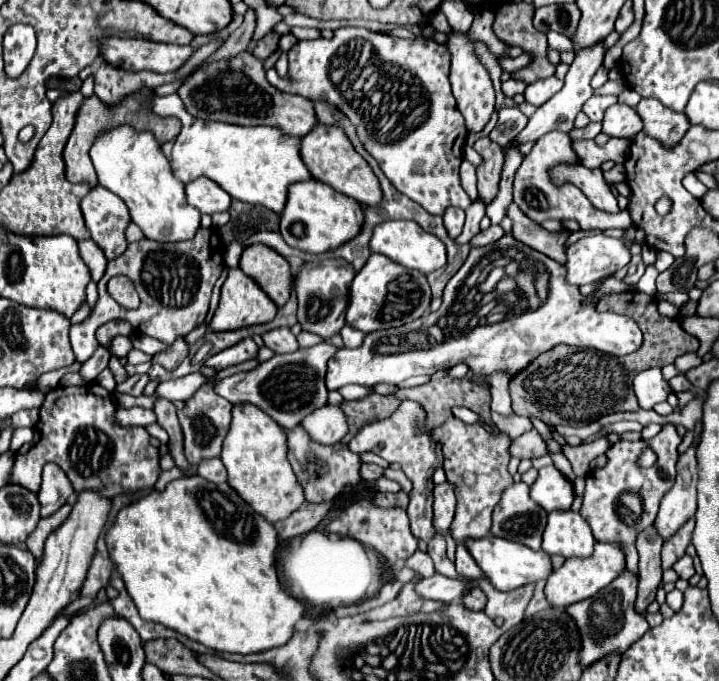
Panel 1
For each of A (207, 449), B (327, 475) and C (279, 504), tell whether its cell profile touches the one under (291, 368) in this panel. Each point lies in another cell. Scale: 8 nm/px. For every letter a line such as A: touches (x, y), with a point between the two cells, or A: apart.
A: touches (221, 396)
B: touches (292, 428)
C: touches (262, 412)

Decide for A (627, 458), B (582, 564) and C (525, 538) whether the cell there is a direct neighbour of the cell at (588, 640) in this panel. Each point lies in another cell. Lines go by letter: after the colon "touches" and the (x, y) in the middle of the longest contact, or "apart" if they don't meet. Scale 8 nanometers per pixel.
A: touches (632, 572)
B: touches (596, 593)
C: apart

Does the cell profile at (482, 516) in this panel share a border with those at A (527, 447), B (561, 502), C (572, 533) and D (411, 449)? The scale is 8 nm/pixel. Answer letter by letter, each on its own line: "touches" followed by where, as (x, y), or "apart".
A: touches (508, 448)
B: apart
C: apart
D: touches (439, 445)

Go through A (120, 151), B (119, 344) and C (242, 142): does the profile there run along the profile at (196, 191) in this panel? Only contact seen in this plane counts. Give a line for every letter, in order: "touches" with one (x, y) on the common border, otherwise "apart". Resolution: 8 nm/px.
A: touches (190, 204)
B: apart
C: touches (214, 182)

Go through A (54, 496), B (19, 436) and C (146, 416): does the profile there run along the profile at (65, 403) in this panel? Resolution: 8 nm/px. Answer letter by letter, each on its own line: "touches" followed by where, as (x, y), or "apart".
A: touches (64, 474)
B: touches (28, 441)
C: touches (125, 426)

